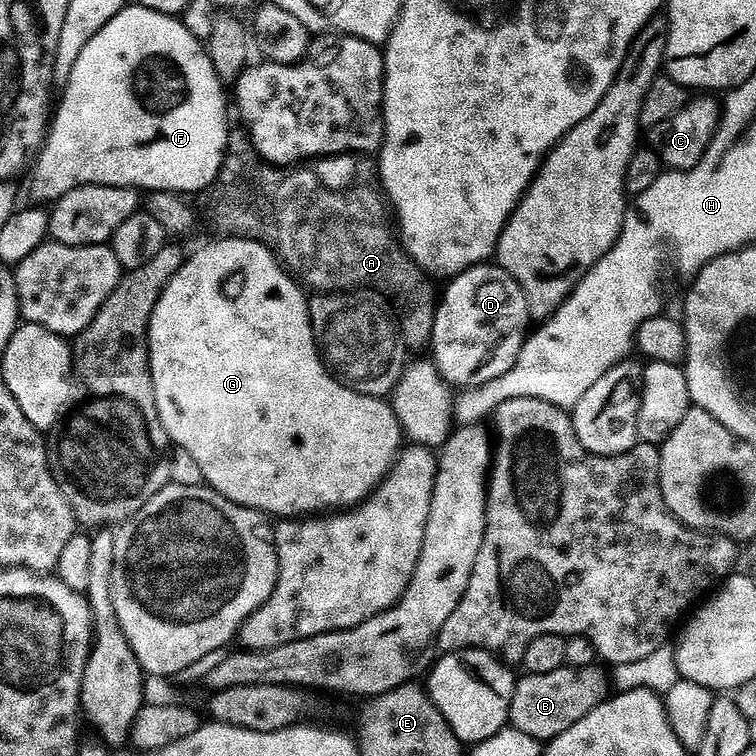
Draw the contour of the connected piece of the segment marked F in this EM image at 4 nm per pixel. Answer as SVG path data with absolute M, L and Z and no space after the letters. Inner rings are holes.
M138 2L129 3L122 9L86 46L82 54L78 54L78 62L74 62L74 70L70 70L70 78L62 85L60 105L55 105L50 116L50 123L46 129L44 142L31 165L32 177L28 180L28 192L36 202L55 202L66 194L66 190L74 190L80 184L116 184L119 188L135 188L137 190L170 191L179 194L186 192L199 193L208 187L208 183L218 174L220 164L224 161L224 154L228 146L230 127L228 128L228 108L224 105L225 85L221 84L218 74L208 56L207 47L190 30L186 30L183 19L167 16L149 8L143 8Z

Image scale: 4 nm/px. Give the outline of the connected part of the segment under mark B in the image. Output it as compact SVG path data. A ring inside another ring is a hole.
M565 666L550 670L550 674L521 675L510 698L508 718L511 727L522 730L522 734L530 734L530 738L541 742L554 739L562 734L562 730L570 730L578 718L590 714L590 710L594 710L594 706L598 706L609 695L609 677L603 672L603 667L596 667Z

